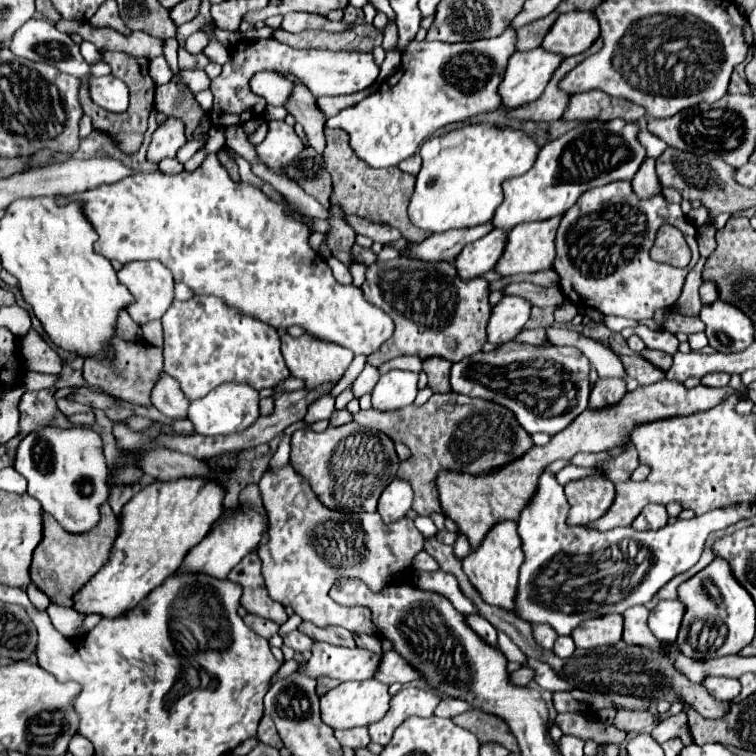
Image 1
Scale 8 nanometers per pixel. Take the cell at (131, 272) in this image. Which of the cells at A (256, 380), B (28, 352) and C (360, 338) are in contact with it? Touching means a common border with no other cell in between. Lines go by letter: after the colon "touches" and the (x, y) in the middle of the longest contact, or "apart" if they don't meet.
A: touches (168, 308)
B: apart
C: touches (157, 260)

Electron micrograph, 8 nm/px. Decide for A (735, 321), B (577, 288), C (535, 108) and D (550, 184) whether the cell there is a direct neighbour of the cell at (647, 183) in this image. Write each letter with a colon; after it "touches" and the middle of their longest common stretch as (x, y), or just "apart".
A: apart
B: touches (638, 195)
C: apart
D: touches (639, 167)

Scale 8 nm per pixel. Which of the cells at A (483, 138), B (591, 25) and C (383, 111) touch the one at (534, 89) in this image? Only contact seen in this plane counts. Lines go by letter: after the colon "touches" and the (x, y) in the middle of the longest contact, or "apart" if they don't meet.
A: apart
B: touches (551, 51)
C: touches (502, 78)

